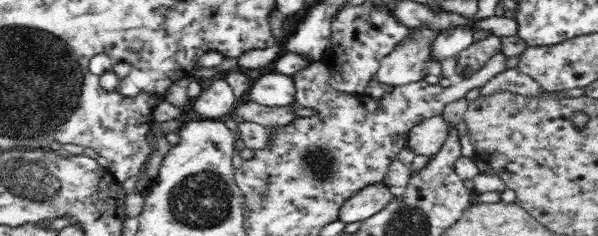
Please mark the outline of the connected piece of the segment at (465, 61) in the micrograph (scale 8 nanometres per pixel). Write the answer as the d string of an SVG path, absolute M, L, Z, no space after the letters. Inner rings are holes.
M487 35L484 39L475 40L466 50L457 54L457 75L463 79L473 78L482 65L495 53L500 51L501 44L497 36Z

